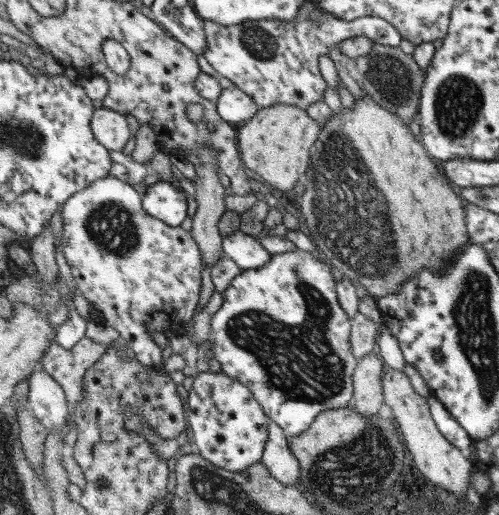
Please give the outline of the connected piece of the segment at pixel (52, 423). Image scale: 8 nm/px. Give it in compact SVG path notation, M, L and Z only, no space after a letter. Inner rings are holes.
M36 370L29 379L28 405L49 432L61 429L67 421L70 404L65 390L46 370Z

